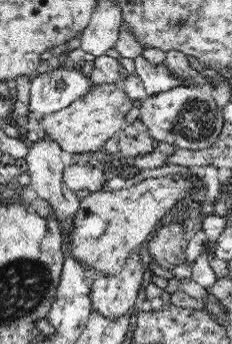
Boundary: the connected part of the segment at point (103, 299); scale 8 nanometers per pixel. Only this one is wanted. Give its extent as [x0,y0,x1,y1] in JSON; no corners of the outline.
[91,249,142,320]

